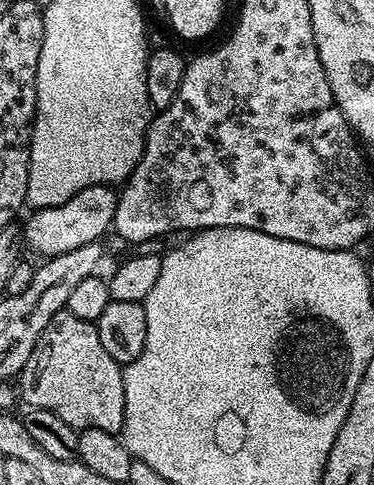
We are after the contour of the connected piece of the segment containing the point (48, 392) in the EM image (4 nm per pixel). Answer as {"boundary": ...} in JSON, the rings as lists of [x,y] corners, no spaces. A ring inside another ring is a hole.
{"boundary":[[[66,310],[54,314],[46,330],[42,330],[18,383],[19,395],[28,408],[50,410],[72,428],[97,428],[117,434],[124,431],[124,369],[106,354],[106,346],[102,346],[93,321],[78,318]]]}

